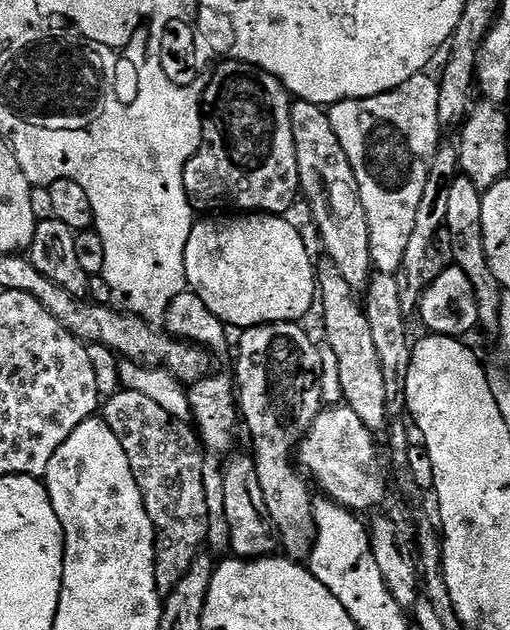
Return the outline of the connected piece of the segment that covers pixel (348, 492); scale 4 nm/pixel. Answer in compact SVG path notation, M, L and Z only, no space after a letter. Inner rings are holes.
M346 405L339 406L329 411L328 408L321 410L298 448L298 463L310 476L311 482L324 490L321 492L327 498L335 499L353 513L365 513L383 501L390 479L384 476L384 467L380 464L377 436L366 429L366 425L362 425L362 417L358 417L354 409Z

